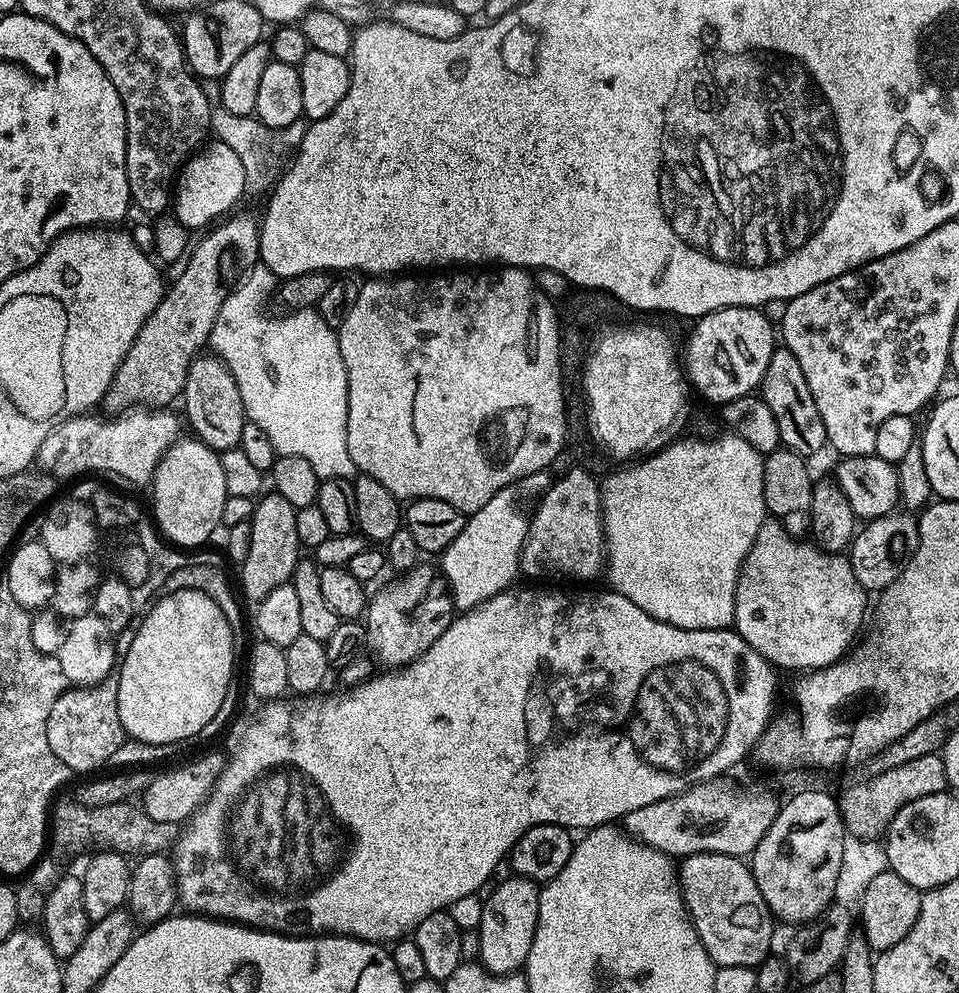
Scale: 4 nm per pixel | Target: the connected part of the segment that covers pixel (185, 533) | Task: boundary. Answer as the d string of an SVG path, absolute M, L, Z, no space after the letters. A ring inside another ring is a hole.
M195 438L177 439L160 457L150 485L152 508L156 511L154 524L173 545L196 548L206 543L216 528L221 527L222 506L230 495L230 488L220 460L223 459L213 448L207 448Z

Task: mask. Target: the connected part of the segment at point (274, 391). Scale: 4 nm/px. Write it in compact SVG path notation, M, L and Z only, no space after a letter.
M305 307L289 311L283 324L272 324L272 330L264 332L264 336L282 336L276 348L248 348L248 356L240 356L240 372L234 374L234 368L228 368L244 403L245 417L266 430L266 438L270 438L279 455L306 458L323 479L337 476L352 480L357 470L346 446L348 383L337 329L328 325L319 311Z

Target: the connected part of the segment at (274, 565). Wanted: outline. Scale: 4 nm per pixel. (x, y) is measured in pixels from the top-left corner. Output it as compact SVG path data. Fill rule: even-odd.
M275 494L255 501L251 518L250 550L239 565L240 584L252 602L264 600L272 590L289 583L296 564L302 559L296 510L297 508L290 506L290 502L286 502L286 498Z

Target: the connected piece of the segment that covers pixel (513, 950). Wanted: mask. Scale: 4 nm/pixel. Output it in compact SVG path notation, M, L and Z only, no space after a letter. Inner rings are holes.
M515 874L509 875L509 880L504 880L496 889L493 890L489 896L483 897L481 922L478 927L478 934L480 934L480 956L478 956L479 963L483 964L489 972L498 972L501 974L516 974L521 971L528 963L528 955L530 954L530 946L534 946L534 930L538 926L538 906L540 905L540 889L541 885L534 880L527 880L525 876L518 876Z

